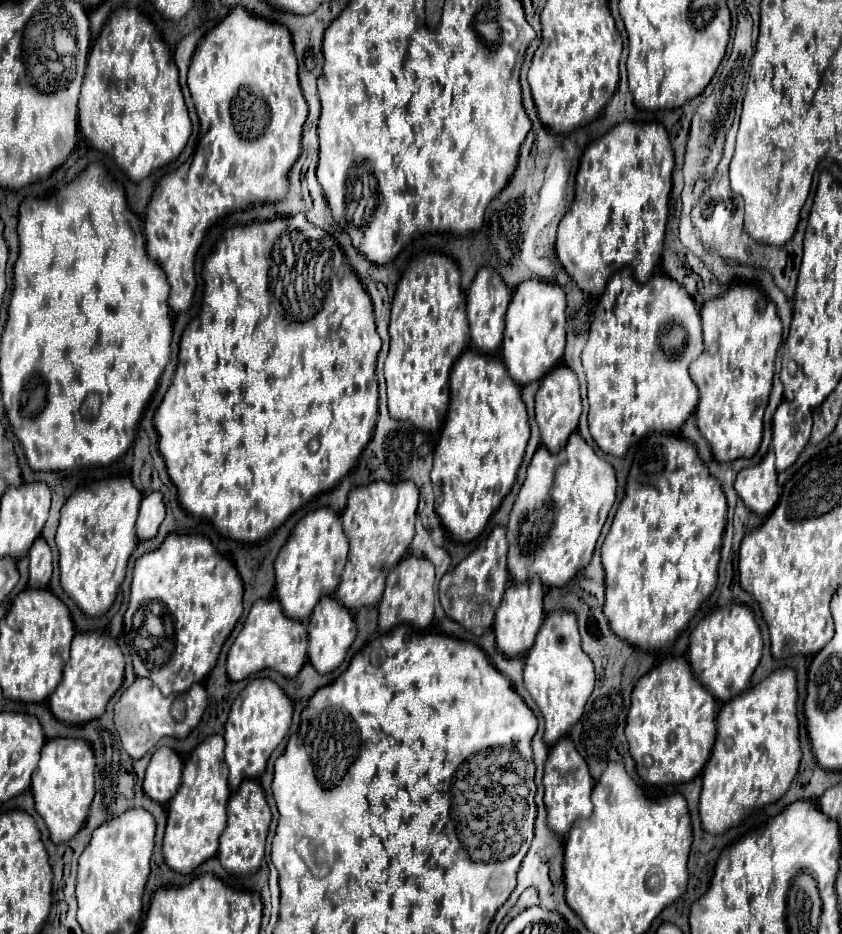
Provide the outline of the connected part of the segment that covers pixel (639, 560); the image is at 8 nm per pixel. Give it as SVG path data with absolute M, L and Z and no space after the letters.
M651 434L637 446L635 462L627 476L625 498L619 504L601 548L605 566L603 614L621 640L645 652L667 652L675 644L699 606L717 586L721 538L727 524L725 518L727 500L721 484L701 462L693 442L679 434Z

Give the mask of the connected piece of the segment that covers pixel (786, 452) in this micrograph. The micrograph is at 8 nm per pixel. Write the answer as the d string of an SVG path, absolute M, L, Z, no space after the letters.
M781 402L773 416L773 450L777 456L777 472L787 470L811 436L811 412L797 410L791 402Z

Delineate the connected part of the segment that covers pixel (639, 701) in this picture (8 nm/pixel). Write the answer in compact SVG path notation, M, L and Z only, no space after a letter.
M685 656L665 658L651 672L641 676L633 688L631 708L627 714L627 728L625 728L629 754L635 760L637 774L641 776L641 780L651 786L665 786L665 784L683 784L701 774L715 744L715 730L717 730L715 708L717 708L715 698L711 696L711 692L707 692L707 688L703 688L695 680Z

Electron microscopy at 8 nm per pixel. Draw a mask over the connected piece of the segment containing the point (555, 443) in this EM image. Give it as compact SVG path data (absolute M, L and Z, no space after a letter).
M567 366L553 368L541 382L537 394L535 394L535 418L541 430L541 442L549 452L559 452L569 436L577 430L581 416L581 392L579 392L579 380L575 372Z

